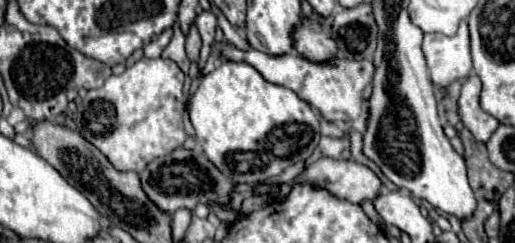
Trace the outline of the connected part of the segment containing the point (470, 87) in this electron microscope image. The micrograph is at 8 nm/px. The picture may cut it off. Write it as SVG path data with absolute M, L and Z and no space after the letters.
M471 74L461 88L459 114L461 114L465 128L471 130L475 140L487 142L491 138L493 130L497 130L499 122L485 110L481 110L479 94L481 94L481 80L477 78L477 74Z

